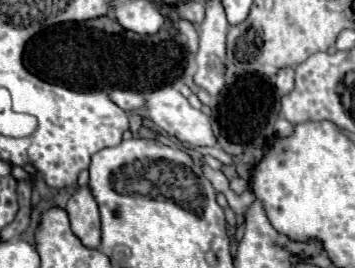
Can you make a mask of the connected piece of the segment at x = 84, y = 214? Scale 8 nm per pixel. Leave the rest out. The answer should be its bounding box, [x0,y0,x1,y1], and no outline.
[67,186,101,248]

